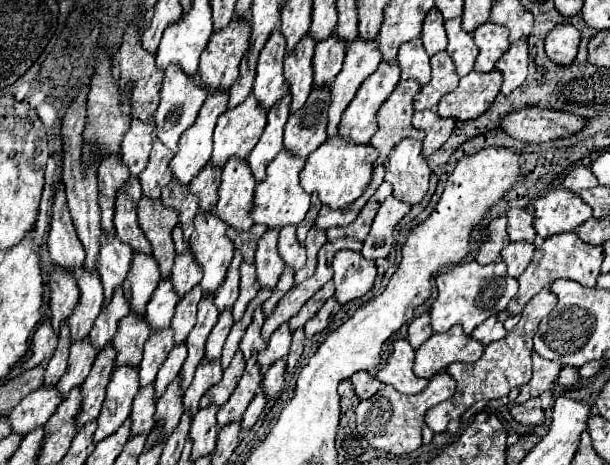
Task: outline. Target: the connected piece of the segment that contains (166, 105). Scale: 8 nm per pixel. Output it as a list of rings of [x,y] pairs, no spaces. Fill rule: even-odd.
[[[168,65],[166,75],[164,75],[164,83],[162,83],[162,91],[160,91],[160,105],[154,113],[156,137],[168,149],[178,151],[178,139],[190,125],[194,125],[196,115],[198,115],[206,95],[208,93],[206,93],[206,89],[202,89],[202,81],[198,81],[198,77],[190,77],[188,73],[182,73],[182,69],[178,69],[178,65]]]

